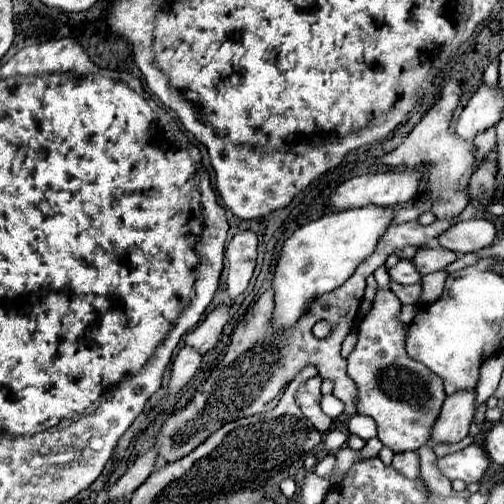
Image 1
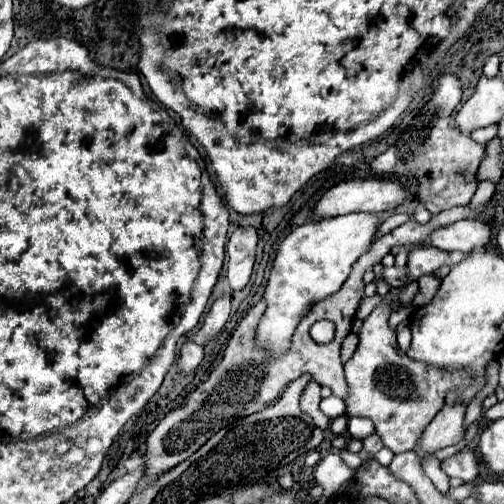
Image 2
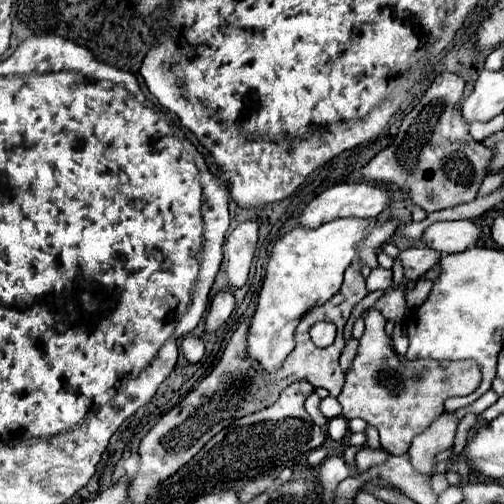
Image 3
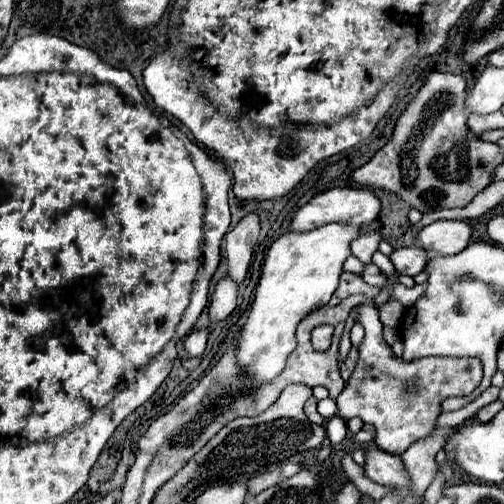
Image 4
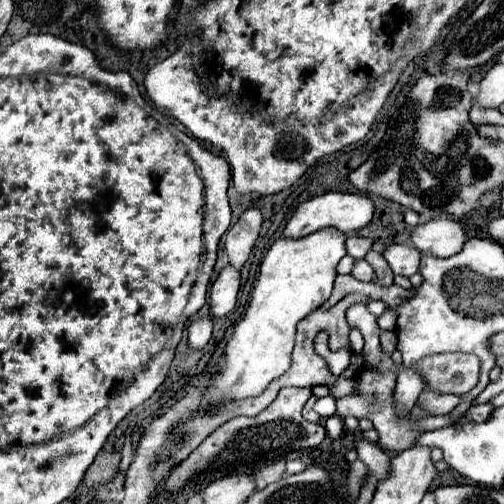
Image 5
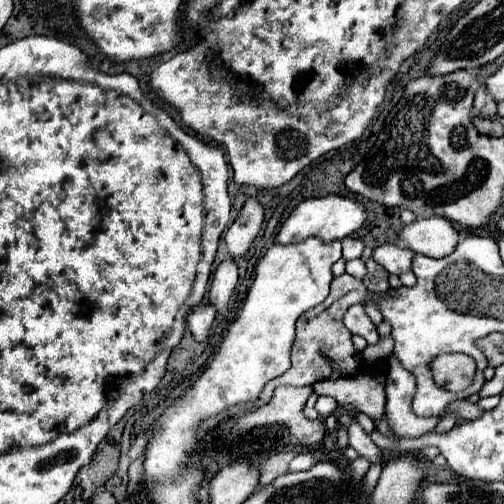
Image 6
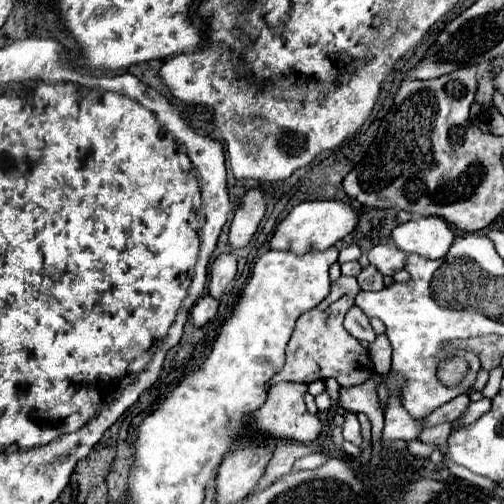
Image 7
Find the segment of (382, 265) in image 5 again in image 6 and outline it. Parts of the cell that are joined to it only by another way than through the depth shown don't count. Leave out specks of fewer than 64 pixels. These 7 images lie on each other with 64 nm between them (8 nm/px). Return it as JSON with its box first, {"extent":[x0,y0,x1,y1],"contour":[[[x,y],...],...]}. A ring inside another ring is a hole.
{"extent":[362,260,390,292],"contour":[[[366,260],[366,276],[362,278],[362,282],[370,292],[386,292],[390,288],[388,272],[382,266],[378,266],[374,260]]]}

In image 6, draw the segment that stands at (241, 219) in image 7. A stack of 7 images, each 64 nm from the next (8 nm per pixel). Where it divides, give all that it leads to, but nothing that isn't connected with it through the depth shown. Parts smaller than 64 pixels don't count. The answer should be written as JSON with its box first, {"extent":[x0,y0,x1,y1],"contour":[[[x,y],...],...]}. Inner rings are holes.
{"extent":[224,198,264,258],"contour":[[[248,198],[246,204],[242,206],[240,214],[236,216],[234,224],[228,228],[226,238],[224,238],[228,250],[230,250],[230,254],[234,258],[242,256],[250,248],[252,240],[260,232],[262,220],[264,220],[264,208],[262,208],[262,204],[256,198]]]}

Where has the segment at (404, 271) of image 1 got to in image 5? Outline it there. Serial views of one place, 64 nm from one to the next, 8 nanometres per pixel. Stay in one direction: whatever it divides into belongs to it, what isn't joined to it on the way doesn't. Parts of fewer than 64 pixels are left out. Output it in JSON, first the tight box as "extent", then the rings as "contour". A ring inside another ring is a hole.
{"extent":[350,260,374,282],"contour":[[[354,260],[354,266],[352,266],[352,272],[350,272],[354,278],[358,280],[366,280],[370,282],[374,278],[374,272],[372,272],[372,266],[366,262],[366,260]]]}

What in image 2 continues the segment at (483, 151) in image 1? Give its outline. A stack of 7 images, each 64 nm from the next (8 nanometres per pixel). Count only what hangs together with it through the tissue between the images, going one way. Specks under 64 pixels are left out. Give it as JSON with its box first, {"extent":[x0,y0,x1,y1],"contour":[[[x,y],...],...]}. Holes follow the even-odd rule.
{"extent":[470,122,498,144],"contour":[[[496,122],[496,124],[490,124],[490,126],[486,126],[486,128],[478,128],[478,130],[474,130],[470,136],[472,136],[472,140],[476,140],[476,142],[480,142],[480,144],[486,144],[488,140],[492,140],[492,138],[496,136],[496,132],[498,132],[498,122]]]}

